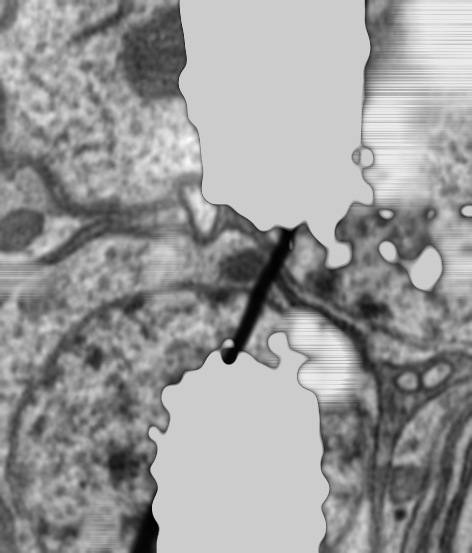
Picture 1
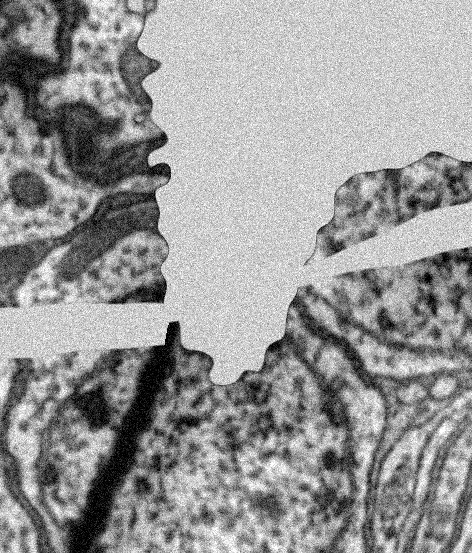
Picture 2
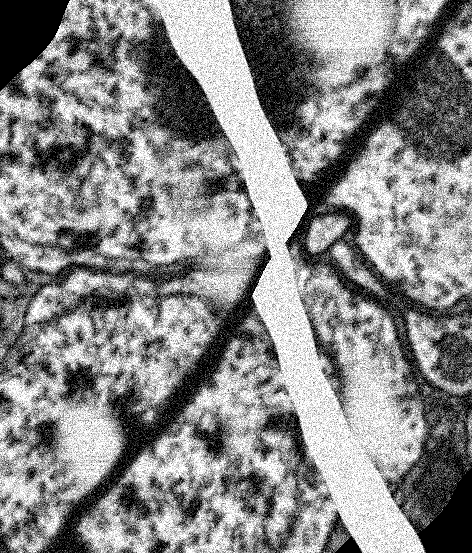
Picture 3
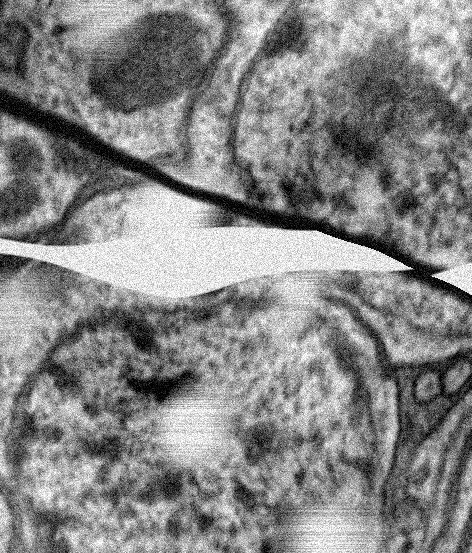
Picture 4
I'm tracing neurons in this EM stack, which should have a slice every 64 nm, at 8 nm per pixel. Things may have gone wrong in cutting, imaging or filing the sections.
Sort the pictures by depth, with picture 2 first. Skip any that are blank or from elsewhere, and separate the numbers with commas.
2, 4, 1, 3

